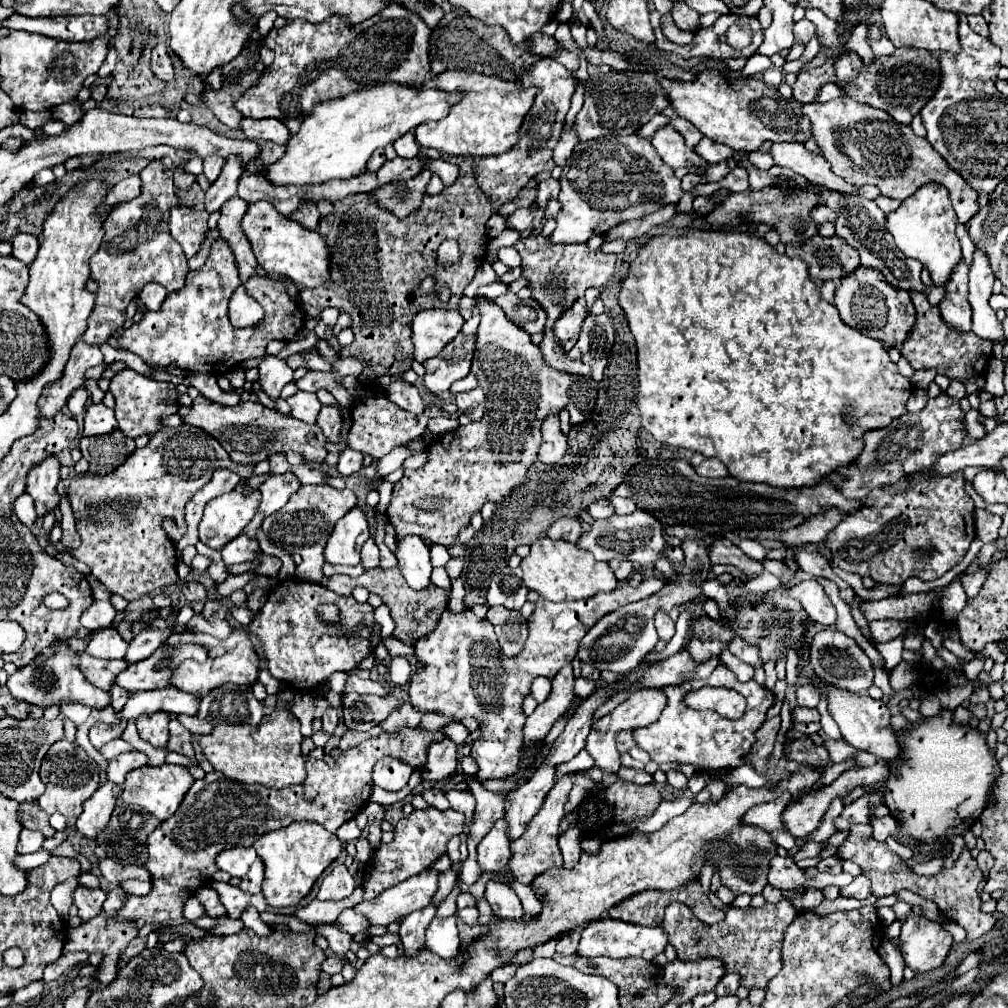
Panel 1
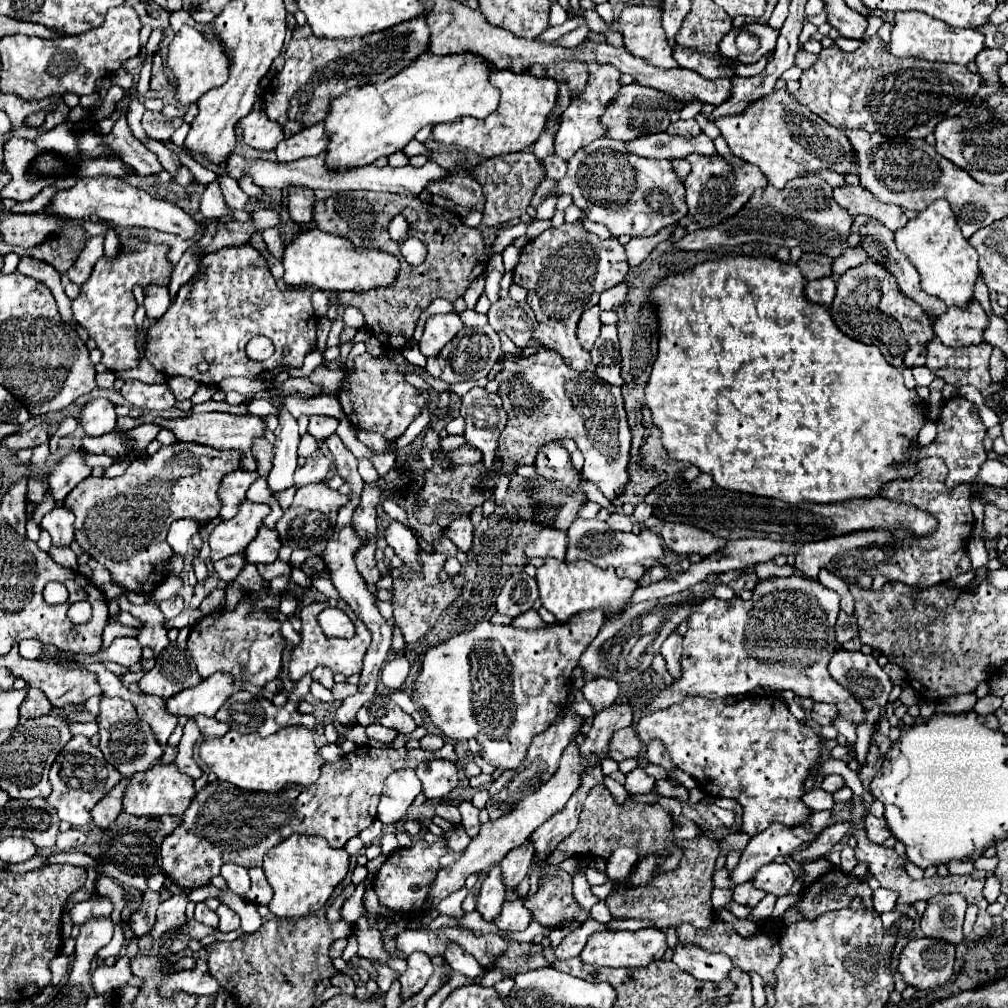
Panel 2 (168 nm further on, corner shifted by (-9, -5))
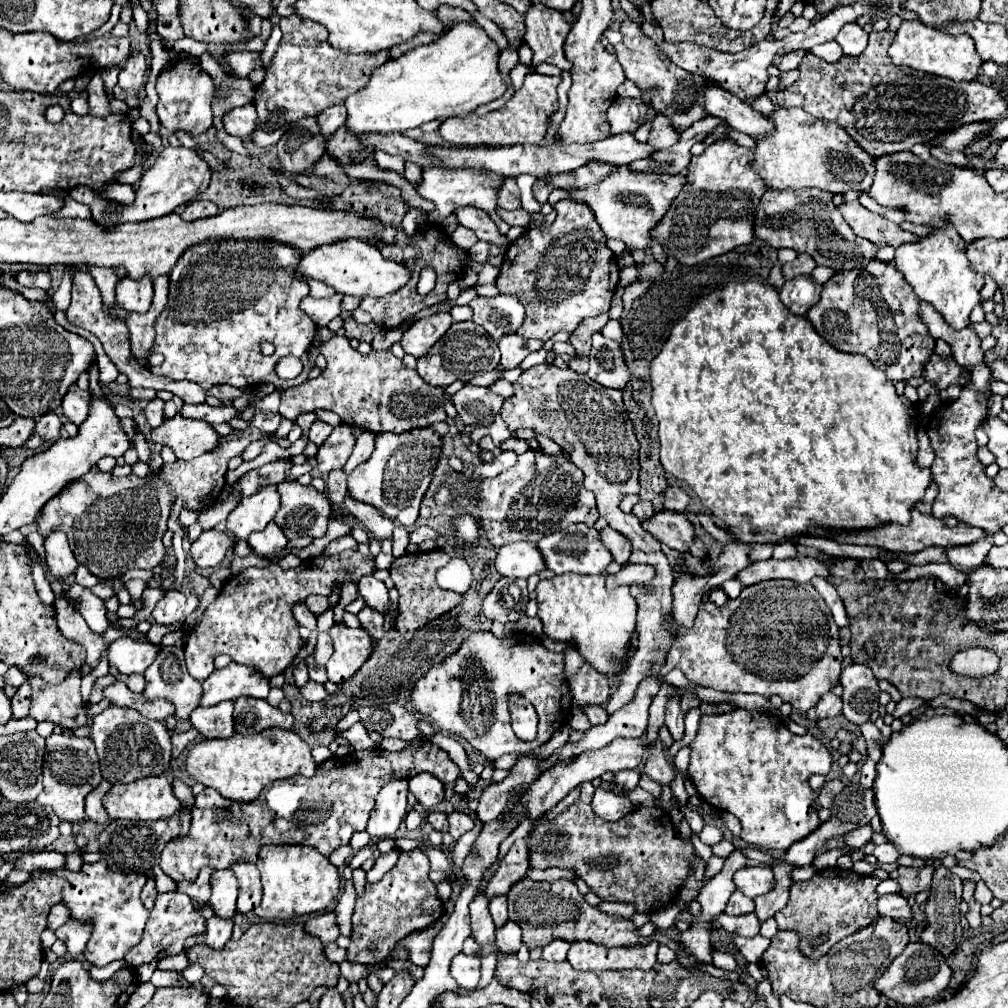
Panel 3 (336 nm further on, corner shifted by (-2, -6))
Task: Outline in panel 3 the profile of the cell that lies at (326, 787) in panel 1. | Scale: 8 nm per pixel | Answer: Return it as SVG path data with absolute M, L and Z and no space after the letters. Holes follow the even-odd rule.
M414 740L410 748L400 752L374 748L352 752L344 758L334 756L322 762L312 778L294 776L278 782L278 786L284 786L284 804L280 806L280 812L272 812L260 798L248 804L236 804L216 790L204 788L196 796L192 808L190 834L166 844L160 866L176 882L194 882L204 866L230 868L234 862L256 862L258 850L266 844L304 844L314 846L322 856L328 856L332 850L346 846L354 832L366 828L376 794L384 784L390 780L412 778L420 772L430 772L442 784L454 782L460 774L458 766L440 746L430 740ZM292 832L296 838L292 838Z

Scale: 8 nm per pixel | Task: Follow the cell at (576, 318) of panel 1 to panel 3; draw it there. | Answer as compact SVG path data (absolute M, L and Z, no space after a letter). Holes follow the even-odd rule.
M600 314L596 318L592 318L592 320L584 320L584 324L580 324L580 328L576 328L572 332L570 342L572 342L572 346L576 348L578 354L588 354L590 352L590 348L592 348L592 334L600 332L606 326L608 320L610 320L608 314Z

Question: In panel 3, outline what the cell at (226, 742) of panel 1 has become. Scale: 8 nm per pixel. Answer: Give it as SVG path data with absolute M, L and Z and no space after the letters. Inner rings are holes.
M266 728L252 736L234 734L230 738L198 742L188 750L184 766L190 778L218 790L224 798L240 804L256 800L260 792L274 780L284 780L296 774L310 778L316 770L310 746L292 730L282 728Z

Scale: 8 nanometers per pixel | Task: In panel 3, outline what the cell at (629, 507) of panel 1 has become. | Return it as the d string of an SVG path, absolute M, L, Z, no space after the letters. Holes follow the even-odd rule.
M640 500L634 508L632 508L632 514L636 514L640 520L648 520L648 516L652 516L656 510L654 510L654 504L648 502L648 500Z

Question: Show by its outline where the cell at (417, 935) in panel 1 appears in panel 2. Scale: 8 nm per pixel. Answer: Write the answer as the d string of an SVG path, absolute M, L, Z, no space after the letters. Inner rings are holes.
M421 951L411 953L407 957L407 971L399 977L403 999L409 999L411 995L419 993L431 975L433 975L433 965L429 955Z

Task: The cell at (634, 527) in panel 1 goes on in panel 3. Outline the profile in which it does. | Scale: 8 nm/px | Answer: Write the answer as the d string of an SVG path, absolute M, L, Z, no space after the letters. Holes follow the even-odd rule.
M572 524L564 532L554 532L552 536L544 536L536 542L536 548L542 554L542 560L546 568L550 568L554 574L602 574L606 566L612 562L612 556L608 556L608 550L604 544L600 544L600 536L596 528L590 528L586 524Z

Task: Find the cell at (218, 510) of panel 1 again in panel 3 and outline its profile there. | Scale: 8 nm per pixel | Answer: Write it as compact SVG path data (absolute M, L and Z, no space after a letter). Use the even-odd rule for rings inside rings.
M212 528L212 530L204 530L198 536L198 540L192 542L190 556L198 568L216 568L224 560L230 548L232 548L232 540L224 532Z

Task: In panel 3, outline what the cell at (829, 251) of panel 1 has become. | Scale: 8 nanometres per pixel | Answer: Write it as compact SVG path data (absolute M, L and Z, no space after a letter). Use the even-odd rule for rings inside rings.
M798 254L796 260L792 260L792 262L782 266L782 274L784 274L786 280L790 280L790 278L796 278L800 274L810 274L814 268L816 268L816 262L810 256Z

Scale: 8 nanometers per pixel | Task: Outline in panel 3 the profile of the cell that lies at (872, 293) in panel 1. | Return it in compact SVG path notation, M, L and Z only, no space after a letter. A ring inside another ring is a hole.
M872 260L860 270L834 274L824 284L820 302L808 310L806 318L836 350L866 356L892 382L922 376L934 352L934 338L920 318L920 298L904 284L894 264Z

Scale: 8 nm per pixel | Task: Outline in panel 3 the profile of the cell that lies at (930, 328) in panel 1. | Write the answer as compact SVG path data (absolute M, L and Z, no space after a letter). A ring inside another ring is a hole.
M934 354L924 368L924 378L930 380L938 390L944 390L954 382L964 384L964 380L968 380L968 372L956 364L954 358L942 358Z

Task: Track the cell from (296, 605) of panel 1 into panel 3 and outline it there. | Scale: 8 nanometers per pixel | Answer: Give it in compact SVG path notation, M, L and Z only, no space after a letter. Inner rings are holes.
M334 624L330 636L334 640L334 654L326 664L326 672L330 682L342 684L372 656L374 642L364 628L348 628L346 624Z

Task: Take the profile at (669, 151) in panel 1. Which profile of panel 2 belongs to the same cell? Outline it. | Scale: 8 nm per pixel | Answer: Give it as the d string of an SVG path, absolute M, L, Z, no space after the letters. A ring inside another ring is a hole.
M687 155L685 159L691 163L691 169L693 169L689 179L685 181L689 215L695 221L699 221L701 227L717 225L723 219L735 215L755 189L767 185L767 179L763 177L763 173L755 165L751 165L751 163L747 163L743 169L733 169L723 157L707 159L703 155Z

